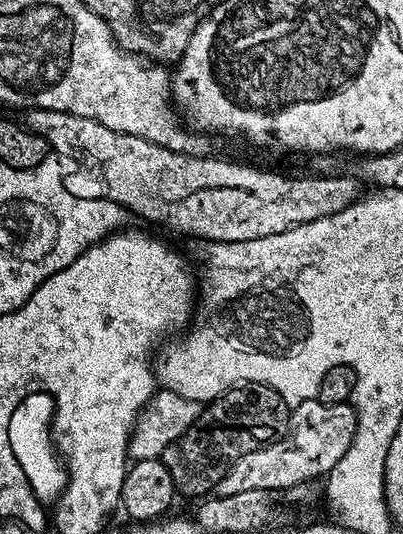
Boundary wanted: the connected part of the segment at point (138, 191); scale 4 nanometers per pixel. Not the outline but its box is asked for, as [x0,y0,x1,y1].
[25,108,361,243]

